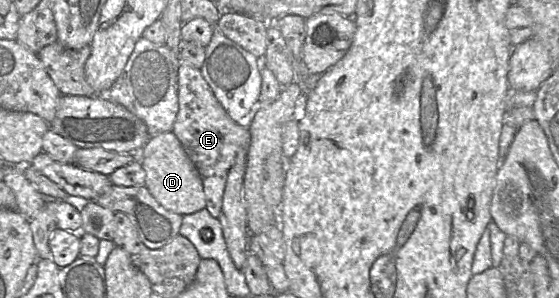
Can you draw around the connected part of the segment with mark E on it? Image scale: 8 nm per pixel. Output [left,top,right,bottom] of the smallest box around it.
[172,60,250,218]

